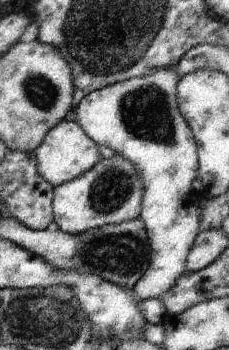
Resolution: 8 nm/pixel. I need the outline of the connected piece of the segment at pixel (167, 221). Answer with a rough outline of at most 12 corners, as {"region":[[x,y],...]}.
{"region":[[157,68],[88,93],[76,122],[131,161],[153,263],[163,295],[200,232],[180,77]]}

